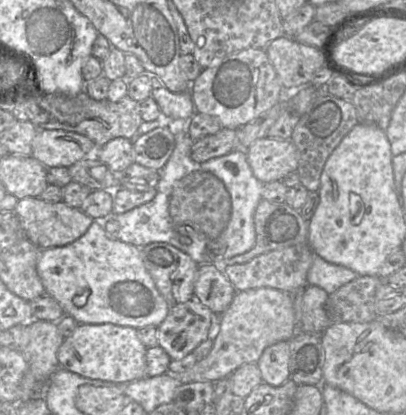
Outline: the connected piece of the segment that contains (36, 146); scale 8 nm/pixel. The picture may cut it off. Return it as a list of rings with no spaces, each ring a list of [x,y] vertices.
[[[38,130],[32,141],[32,157],[47,168],[70,167],[83,159],[94,143],[86,136],[65,130]]]

